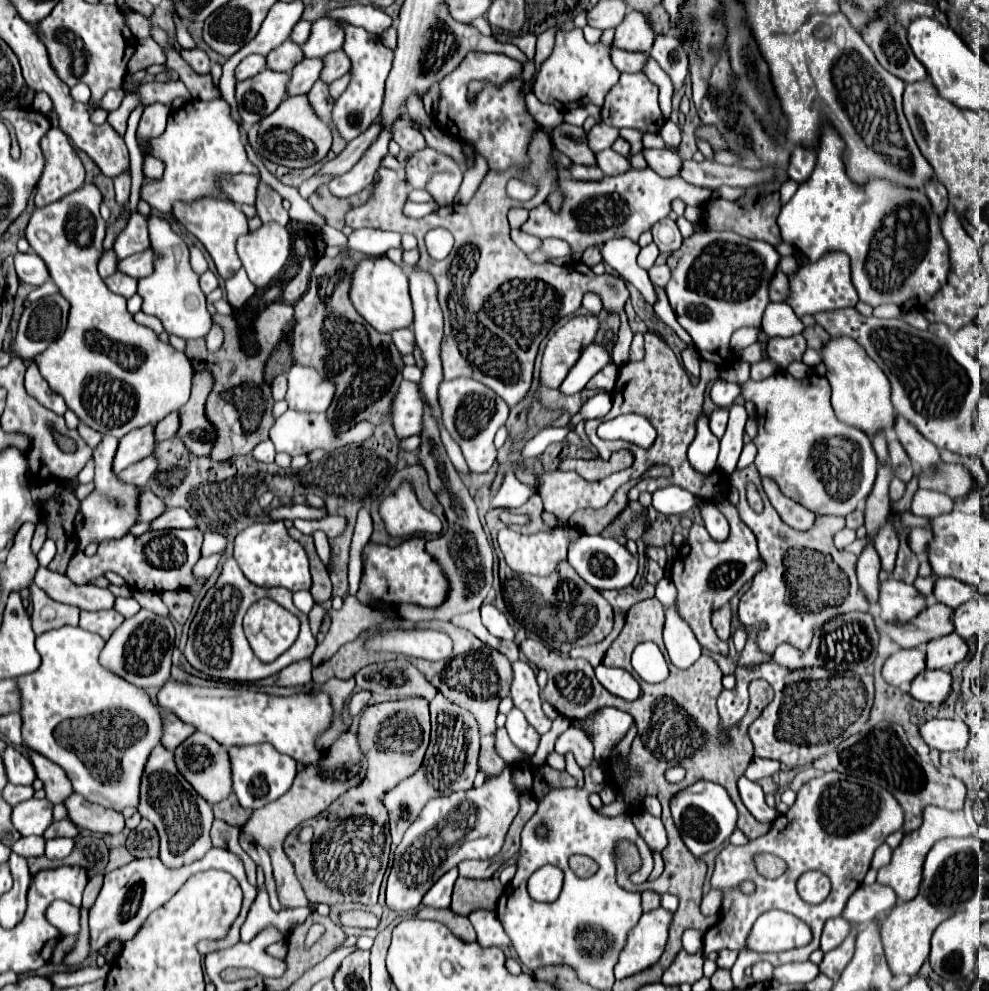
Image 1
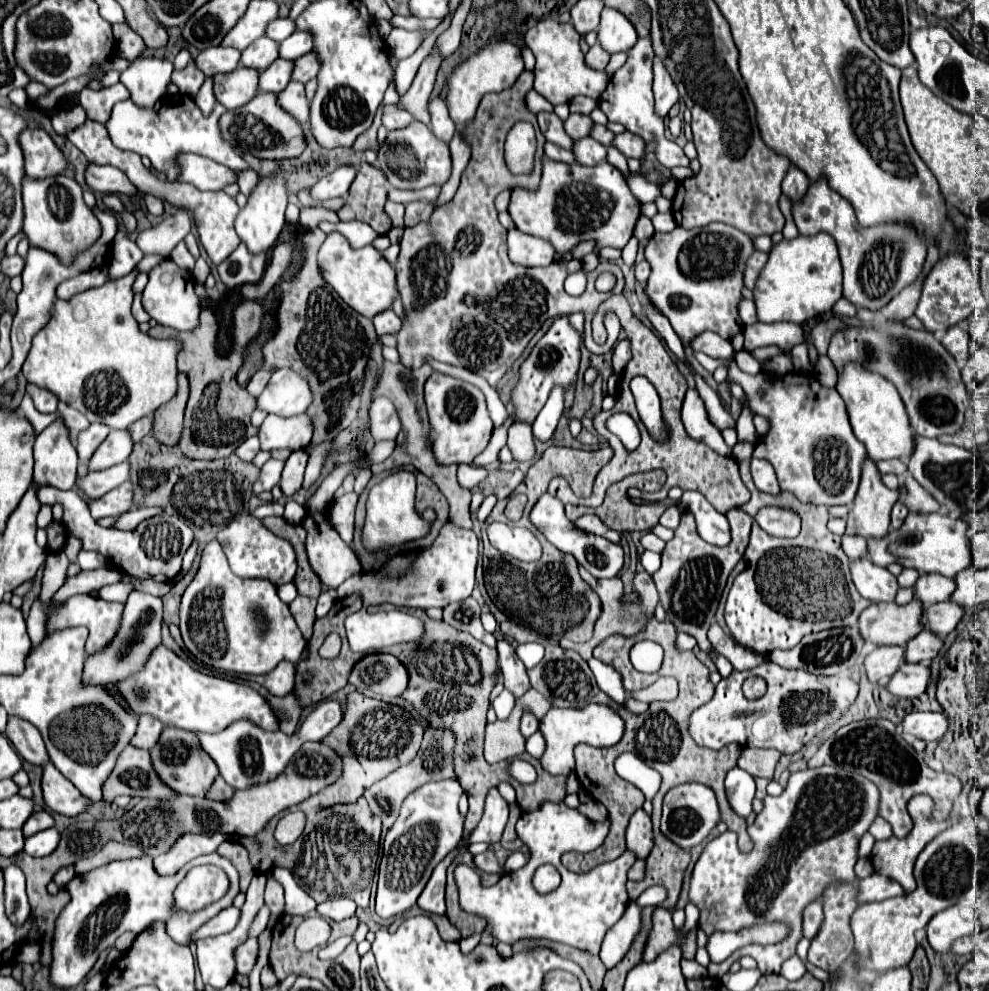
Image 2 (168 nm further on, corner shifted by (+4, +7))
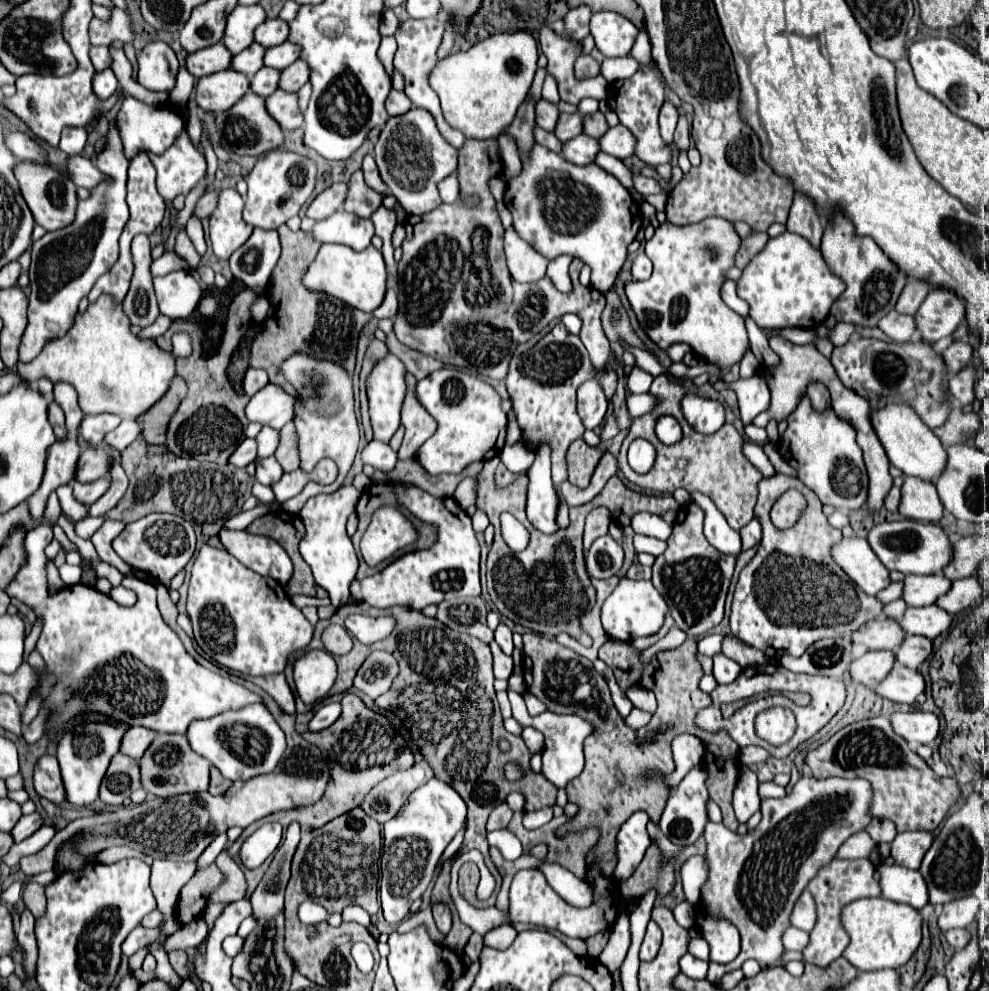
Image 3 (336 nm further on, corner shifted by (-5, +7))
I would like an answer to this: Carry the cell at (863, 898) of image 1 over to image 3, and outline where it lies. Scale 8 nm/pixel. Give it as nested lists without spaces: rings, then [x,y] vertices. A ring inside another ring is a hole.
[[[881,863],[881,891],[883,897],[897,903],[907,903],[913,909],[923,909],[929,903],[927,883],[919,871],[909,871],[901,865],[885,865]]]

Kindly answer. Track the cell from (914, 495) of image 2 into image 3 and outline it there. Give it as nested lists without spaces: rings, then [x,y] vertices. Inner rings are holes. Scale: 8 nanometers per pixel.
[[[905,477],[897,513],[913,521],[937,523],[943,515],[943,505],[935,485],[925,485],[925,481],[917,481],[915,477]]]

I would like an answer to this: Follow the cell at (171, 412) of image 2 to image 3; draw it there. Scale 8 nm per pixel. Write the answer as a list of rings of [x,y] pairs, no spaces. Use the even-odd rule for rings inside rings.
[[[173,377],[167,393],[143,415],[137,417],[137,423],[141,423],[143,431],[141,437],[151,445],[163,445],[165,443],[165,429],[169,425],[169,417],[175,413],[177,405],[187,393],[187,385],[181,377]]]

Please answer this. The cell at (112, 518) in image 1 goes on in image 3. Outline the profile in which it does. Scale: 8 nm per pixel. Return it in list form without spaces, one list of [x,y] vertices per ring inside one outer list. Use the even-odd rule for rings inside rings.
[[[99,413],[99,415],[83,415],[83,421],[81,421],[81,435],[97,445],[103,441],[105,433],[113,431],[117,425],[121,423],[121,417],[119,415],[113,415],[113,413]]]

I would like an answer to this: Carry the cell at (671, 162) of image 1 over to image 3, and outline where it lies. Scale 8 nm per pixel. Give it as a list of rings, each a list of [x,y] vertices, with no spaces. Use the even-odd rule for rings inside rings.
[[[623,125],[609,127],[603,137],[599,137],[599,149],[613,157],[625,159],[633,155],[633,135]]]

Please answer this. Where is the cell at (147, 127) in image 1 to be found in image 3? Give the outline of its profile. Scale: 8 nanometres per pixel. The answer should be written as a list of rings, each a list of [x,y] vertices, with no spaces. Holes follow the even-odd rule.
[[[155,41],[143,47],[137,55],[139,61],[139,83],[151,91],[171,91],[175,87],[175,77],[179,71],[177,57],[173,49],[163,43]]]

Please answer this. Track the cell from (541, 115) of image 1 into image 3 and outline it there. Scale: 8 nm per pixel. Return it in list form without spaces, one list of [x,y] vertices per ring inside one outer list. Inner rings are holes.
[[[547,75],[545,77],[545,83],[543,83],[543,93],[541,93],[547,101],[553,101],[553,103],[557,103],[559,101],[559,93],[557,93],[557,83],[555,83],[555,79],[551,77],[551,75]]]

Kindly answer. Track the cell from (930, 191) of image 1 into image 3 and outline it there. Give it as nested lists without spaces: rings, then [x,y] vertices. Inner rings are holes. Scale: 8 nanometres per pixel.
[[[909,281],[899,295],[897,311],[905,315],[915,315],[927,293],[929,293],[929,285],[925,281]]]

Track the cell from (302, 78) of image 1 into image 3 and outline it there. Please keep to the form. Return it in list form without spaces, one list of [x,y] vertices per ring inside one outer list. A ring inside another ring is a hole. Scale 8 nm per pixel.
[[[261,67],[251,83],[249,83],[249,89],[255,93],[255,95],[261,95],[261,97],[269,97],[269,93],[273,93],[277,89],[277,77],[279,77],[279,71],[275,69],[267,69],[267,67]]]

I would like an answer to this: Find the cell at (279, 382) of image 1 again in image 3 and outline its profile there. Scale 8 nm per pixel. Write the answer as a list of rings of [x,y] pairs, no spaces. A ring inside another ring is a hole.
[[[247,369],[243,375],[243,391],[251,397],[253,393],[257,393],[261,387],[265,387],[269,383],[267,373],[263,369]]]

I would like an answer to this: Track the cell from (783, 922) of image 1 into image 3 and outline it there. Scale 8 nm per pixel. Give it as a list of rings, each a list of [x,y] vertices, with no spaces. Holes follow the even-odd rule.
[[[695,907],[695,917],[701,917],[699,919],[699,933],[709,943],[709,949],[711,949],[709,961],[715,961],[715,963],[733,961],[739,955],[739,931],[737,931],[737,927],[731,925],[727,919],[713,919],[707,913],[697,913],[697,907]]]

